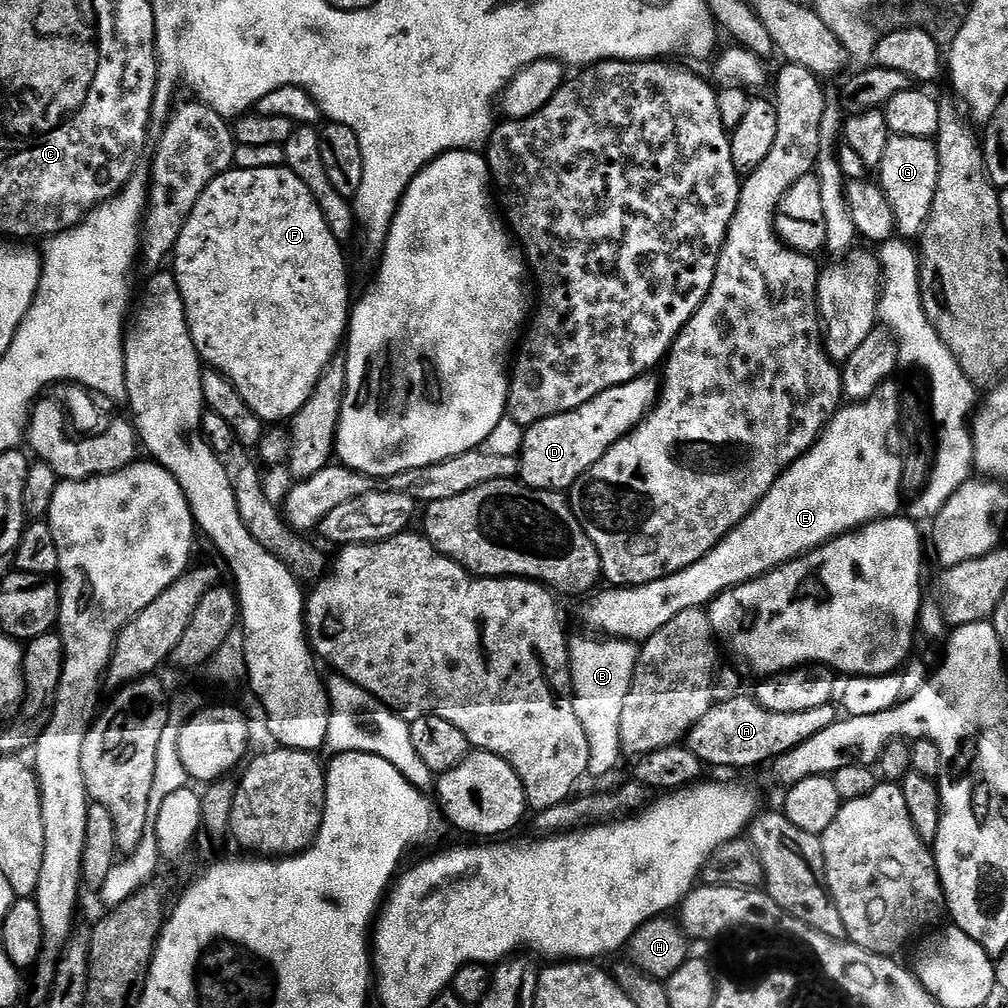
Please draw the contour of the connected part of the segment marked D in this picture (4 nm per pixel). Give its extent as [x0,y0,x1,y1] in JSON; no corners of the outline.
[518,374,662,493]

